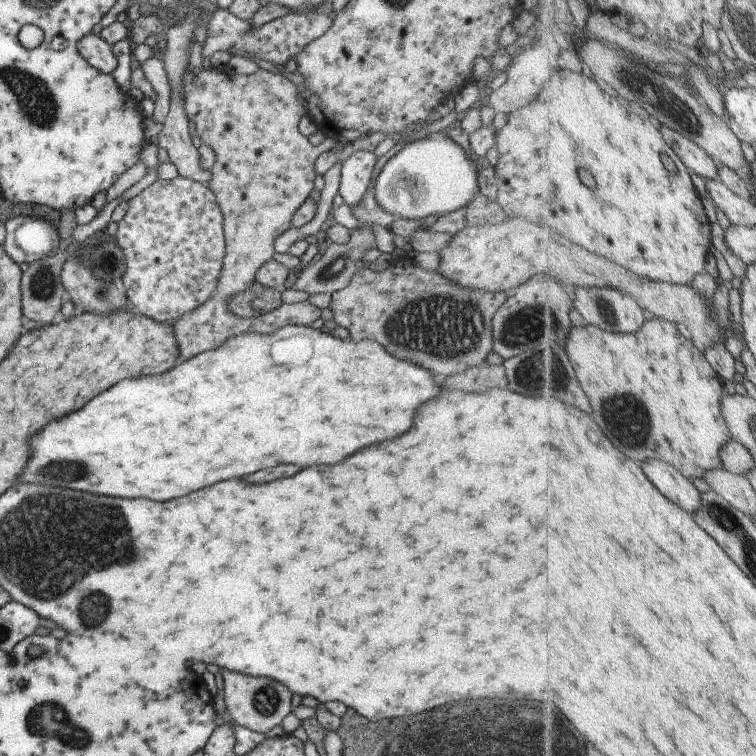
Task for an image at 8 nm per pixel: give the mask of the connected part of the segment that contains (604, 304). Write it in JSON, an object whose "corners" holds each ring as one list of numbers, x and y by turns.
{"corners":[[613,287,588,289,589,295,597,295,595,302,609,324,614,327,613,332,636,333,643,328,645,316,643,307,638,300,629,293,621,292]]}

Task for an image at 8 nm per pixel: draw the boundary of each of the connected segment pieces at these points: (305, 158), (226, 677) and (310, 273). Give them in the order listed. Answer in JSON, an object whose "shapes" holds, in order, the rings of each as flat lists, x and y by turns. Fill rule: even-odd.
{"shapes":[[[211,65,192,74,188,68,181,78,182,109,185,118,193,122,195,136,201,145,208,146,214,152,214,163,211,165,210,179,205,184,215,195,217,206,222,216,225,248,220,266,216,290,212,296,198,307,195,307,187,319,172,322,172,333,178,346,181,360,187,360,218,347,224,340,237,337,251,330,247,322,235,316,229,310,229,302,241,292,245,292,254,280,257,269,265,262,272,260,273,240,290,228,292,214,297,207,311,194,313,179,316,176,314,162,323,152,335,149,336,140,323,137,320,143,312,145,308,137,297,131,299,118,306,114,302,98,297,87,286,74,271,74,258,68,248,75,235,74,227,66]],[[227,670,223,672,221,678,223,678,222,692,225,714,237,725,263,735,274,726,280,725,281,720,289,714,289,701,292,694,289,694,287,688,281,686,279,682,241,676,241,674,233,674]],[[365,225,355,227,349,230,349,239,345,243,331,243,324,252,318,254,318,256,311,261,307,267,302,270,297,269,297,279,293,288,303,290,307,294,315,294,319,292,327,292,327,294,333,291,343,288,350,279,350,276,355,272,357,260,361,261,363,252,367,252,369,248,375,247,373,241,372,228]]]}

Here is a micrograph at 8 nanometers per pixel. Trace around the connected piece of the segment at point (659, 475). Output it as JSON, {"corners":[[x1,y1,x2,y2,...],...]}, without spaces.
{"corners":[[663,460,647,462,643,464,643,470,671,498,673,502,679,502,689,512,696,512,703,506,703,490,699,490,699,482,695,478,689,478,682,473,676,466]]}

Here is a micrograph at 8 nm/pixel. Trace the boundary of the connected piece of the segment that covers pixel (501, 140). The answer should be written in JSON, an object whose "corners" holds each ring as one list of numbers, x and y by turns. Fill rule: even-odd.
{"corners":[[565,72,563,78,565,80,561,80,561,88,557,84,555,92,539,92,536,95,529,95,525,106,510,112,507,115,506,124,497,132,494,138,494,146,498,152,497,160,494,164,497,187,496,203,508,217,515,214,515,217,521,216,527,222,537,222,537,224,541,224,545,228,555,226,555,230,559,230,563,236,579,242,581,246,591,250,591,252,607,257,611,262,624,266,626,269,636,272,643,277,674,285,691,286,696,276,705,273,705,262,707,262,707,254,712,251,712,245,711,224,707,220,703,202,697,198,697,190,693,188,693,180,691,180,689,169,683,166,682,159,677,156,676,152,671,150,671,158,673,158,673,162,677,166,677,174,671,174,671,170,667,170,667,166,663,162,663,148,665,148,666,138,661,134,662,130,659,130,657,126,653,126,651,122,647,122,645,118,641,118,639,114,629,112,629,108,625,108,617,98,609,96,609,94,599,88,599,84,593,78,576,72],[573,88,577,90,577,94,573,98,575,104,571,108,571,94,567,98,567,92,571,92],[581,170,589,170,597,178,599,186,597,188,585,186,583,180,581,180,581,174,579,174]]}

